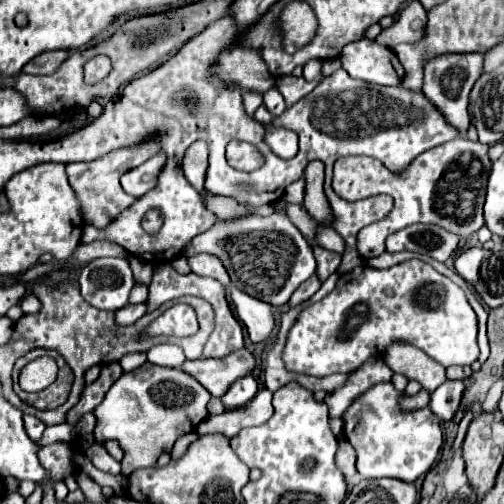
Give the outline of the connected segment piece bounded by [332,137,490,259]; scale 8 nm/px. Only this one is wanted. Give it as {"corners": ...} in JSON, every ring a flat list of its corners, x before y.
{"corners":[[456,137,448,143,442,143,434,149,430,149,428,153,418,155,404,173,394,175,390,173,382,163,378,163,376,159,370,157,344,157,334,165,334,191,342,197,342,199,364,199,364,197,372,197,372,195,390,195,394,199,394,207,392,211,382,219,376,221,368,227,364,227,358,233,358,243,356,249,360,253,360,257,370,259,370,257,378,257,380,253,384,253,384,241,390,233,400,231,408,225,414,223,432,223,432,225,440,225,446,231,452,231,454,235,458,235,462,241,468,241,474,233,478,233,480,227,484,227,484,217,482,217,482,205,484,205,484,195,486,195,486,181,488,181,488,173,490,173,490,159,486,155,488,145,482,143,472,143,466,137]]}

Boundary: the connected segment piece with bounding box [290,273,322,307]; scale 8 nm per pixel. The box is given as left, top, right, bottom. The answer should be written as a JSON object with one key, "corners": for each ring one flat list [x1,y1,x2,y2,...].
{"corners":[[314,273,312,275,312,279,308,279,308,283,304,283,304,287,300,287,300,291,296,291,296,295,292,295,292,299,290,299,290,305,294,307,294,305,298,305,298,303,302,303,302,301,308,301,318,289,320,289,320,279,318,279,318,275]]}

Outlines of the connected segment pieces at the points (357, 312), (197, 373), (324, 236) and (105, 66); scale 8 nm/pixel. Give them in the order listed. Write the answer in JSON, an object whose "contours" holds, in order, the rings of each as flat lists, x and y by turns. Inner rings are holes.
{"contours":[[[418,259,404,261,390,269,372,269,368,265,356,267,344,275,340,275,336,289,326,295,322,301,306,307,292,329,288,331,288,339,282,351,282,361,288,371,304,373,312,377,324,377,332,373,352,373,356,371,368,357,384,355,392,343,410,343,436,363,450,365,472,365,478,359,478,343,476,343,476,313,466,301,464,291,452,283,448,277,432,269,428,263]],[[240,349,240,351,230,353,224,359,194,359,194,361,184,361,180,369,184,373,192,375,214,397,222,397,236,379,252,373,252,369,254,369,254,357,246,349]],[[318,227,314,241,316,241,318,247,328,249,328,251,336,251,336,253,342,253,344,251,342,237,334,229,330,229,330,227]],[[98,55,94,59,90,59,86,65,84,65,84,81,88,85,96,85,100,83,108,73,110,73,110,59,104,57,104,55]]]}

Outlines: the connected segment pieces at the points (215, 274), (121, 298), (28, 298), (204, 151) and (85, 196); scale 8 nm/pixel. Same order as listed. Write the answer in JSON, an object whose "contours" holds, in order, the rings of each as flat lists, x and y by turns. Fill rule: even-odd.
{"contours":[[[200,253,200,255,194,255,194,257,188,257,188,265,190,265,192,273,196,273,196,275,212,277,212,279,220,281,224,287,228,287,228,283,230,283,230,277,228,277,224,265,216,257,212,257,208,253]],[[94,259,80,273,82,297,96,309,118,311,128,305,134,275,126,259]],[[26,294,20,301,20,307,24,314,38,313,42,305,33,294]],[[196,141,182,159,182,171,196,191,204,189,206,169,208,169,208,143]],[[150,135,148,139,144,139,138,145,132,147,122,147,120,151,112,151,100,159,94,161,84,161,84,163,68,163,66,165,66,173,72,187,76,187,76,195,82,203,82,217,86,221,92,221,96,229,106,227,108,223,112,223,112,219,116,219,116,215,120,215,124,209,128,209,136,199,128,197,122,187,120,187,120,177,128,171,134,169,138,165,142,165,146,159,154,157,160,151,160,135]]]}

